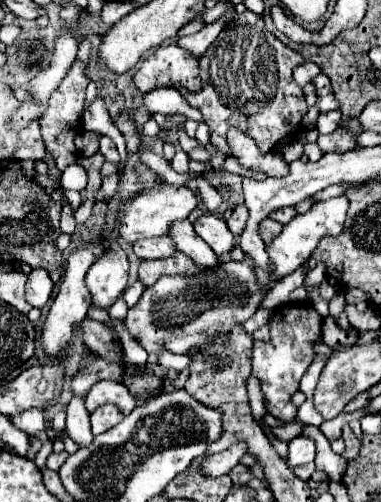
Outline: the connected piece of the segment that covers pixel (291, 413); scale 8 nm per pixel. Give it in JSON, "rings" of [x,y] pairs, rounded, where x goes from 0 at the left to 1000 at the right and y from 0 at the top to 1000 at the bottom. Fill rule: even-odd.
{"rings":[[[814,602],[798,606],[751,606],[756,614],[724,618],[709,637],[709,677],[672,677],[661,693],[661,745],[688,761],[688,781],[698,789],[698,813],[714,829],[761,841],[777,829],[777,809],[761,801],[766,785],[782,777],[793,745],[808,737],[824,701],[819,681],[845,673],[845,633],[814,614]]]}

